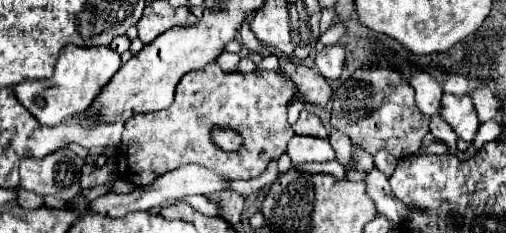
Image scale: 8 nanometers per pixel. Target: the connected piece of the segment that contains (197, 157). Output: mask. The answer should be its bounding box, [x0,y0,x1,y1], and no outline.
[116,63,294,187]

